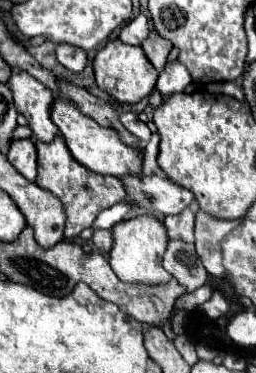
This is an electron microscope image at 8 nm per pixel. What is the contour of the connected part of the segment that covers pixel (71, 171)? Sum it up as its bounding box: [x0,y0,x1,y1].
[36,136,124,238]

